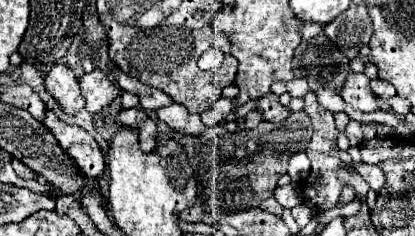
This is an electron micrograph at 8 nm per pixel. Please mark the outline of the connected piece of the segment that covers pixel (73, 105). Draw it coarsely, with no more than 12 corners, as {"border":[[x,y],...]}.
{"border":[[52,65],[44,77],[48,93],[74,115],[84,107],[70,67]]}

